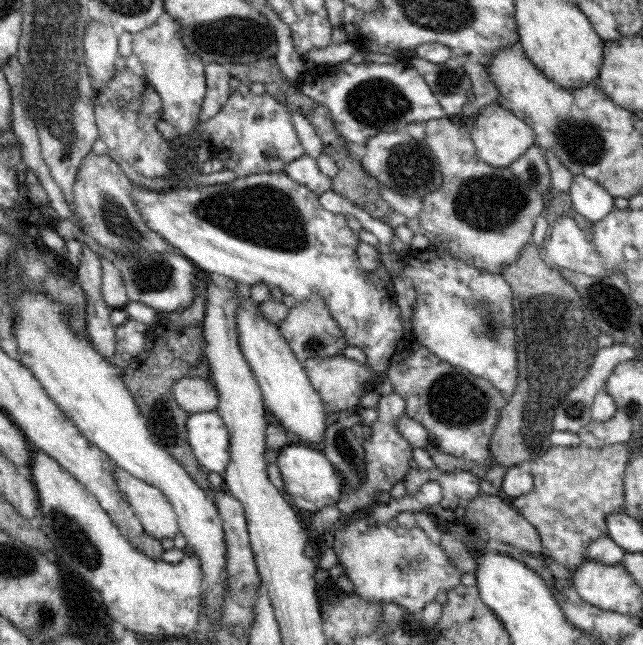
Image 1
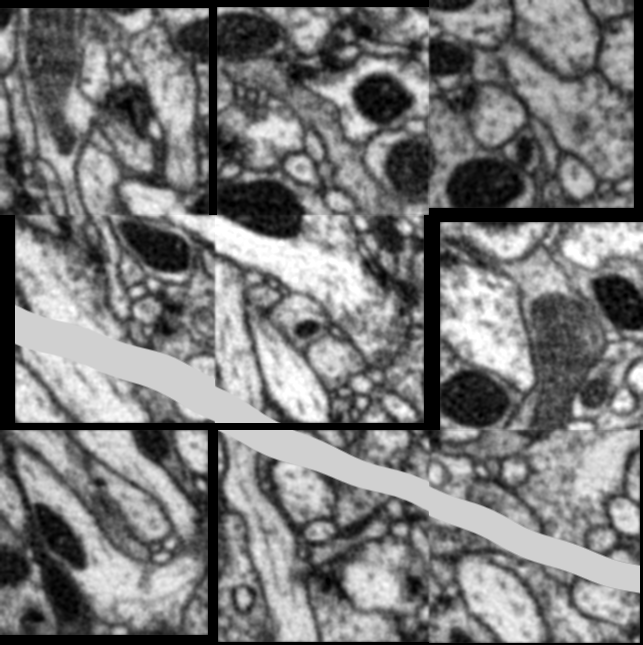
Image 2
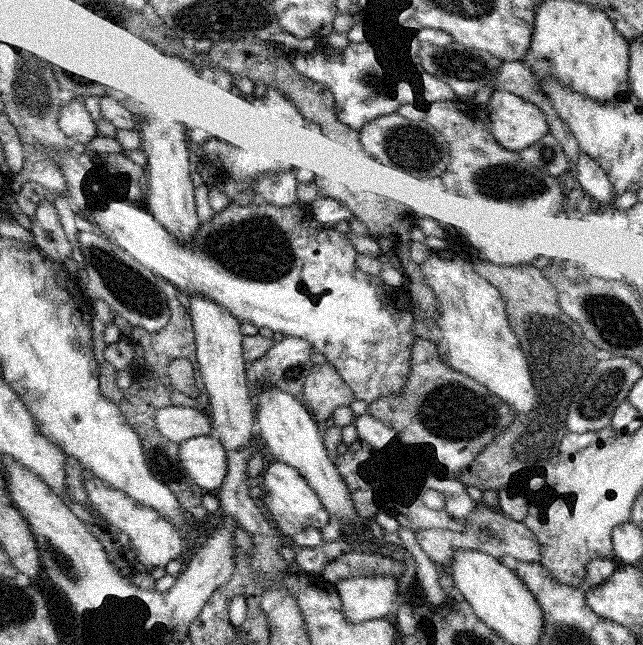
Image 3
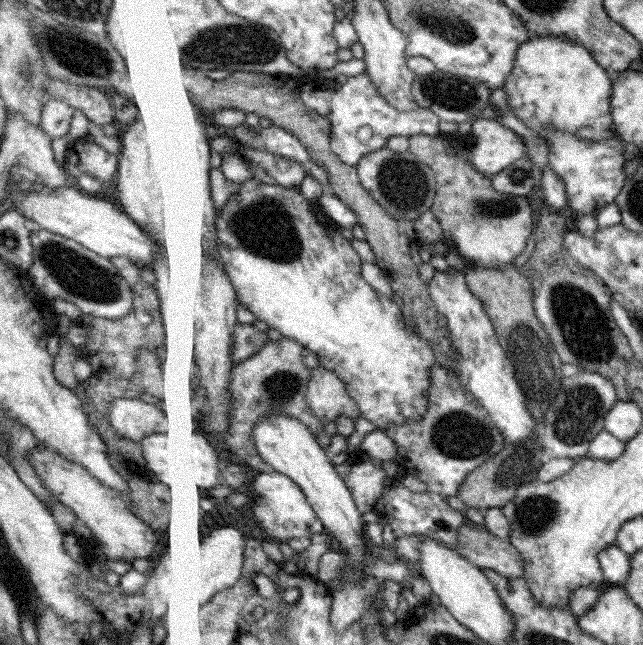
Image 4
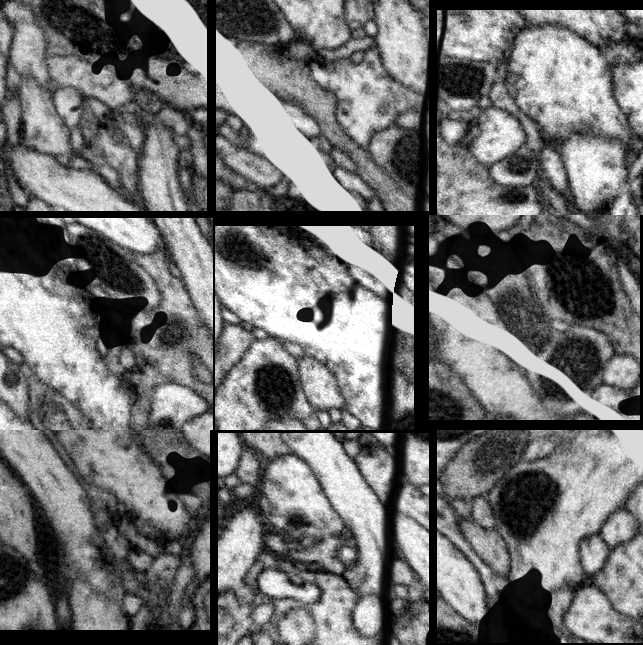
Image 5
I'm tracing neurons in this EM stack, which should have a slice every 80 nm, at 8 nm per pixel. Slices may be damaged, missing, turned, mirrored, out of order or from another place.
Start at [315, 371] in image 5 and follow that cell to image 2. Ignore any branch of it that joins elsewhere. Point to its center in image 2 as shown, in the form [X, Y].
[334, 359]

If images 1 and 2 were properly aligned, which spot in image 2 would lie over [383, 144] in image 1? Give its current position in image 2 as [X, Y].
[389, 142]

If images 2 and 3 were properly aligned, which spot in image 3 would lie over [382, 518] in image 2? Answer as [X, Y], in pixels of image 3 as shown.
[377, 523]

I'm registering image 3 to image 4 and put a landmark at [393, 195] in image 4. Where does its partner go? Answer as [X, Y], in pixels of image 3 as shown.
[397, 158]

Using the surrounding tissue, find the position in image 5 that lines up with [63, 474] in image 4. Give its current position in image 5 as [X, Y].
[106, 449]

